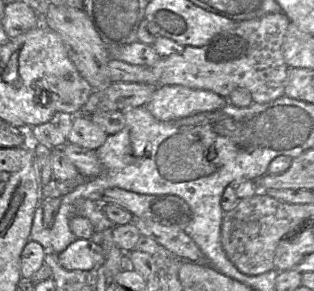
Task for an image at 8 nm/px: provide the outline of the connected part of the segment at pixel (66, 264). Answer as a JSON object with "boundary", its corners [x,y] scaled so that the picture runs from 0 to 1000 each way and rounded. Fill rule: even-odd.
{"boundary":[[[309,811],[296,821],[245,818],[182,876],[182,890],[210,928],[299,935],[328,900],[331,866]]]}

